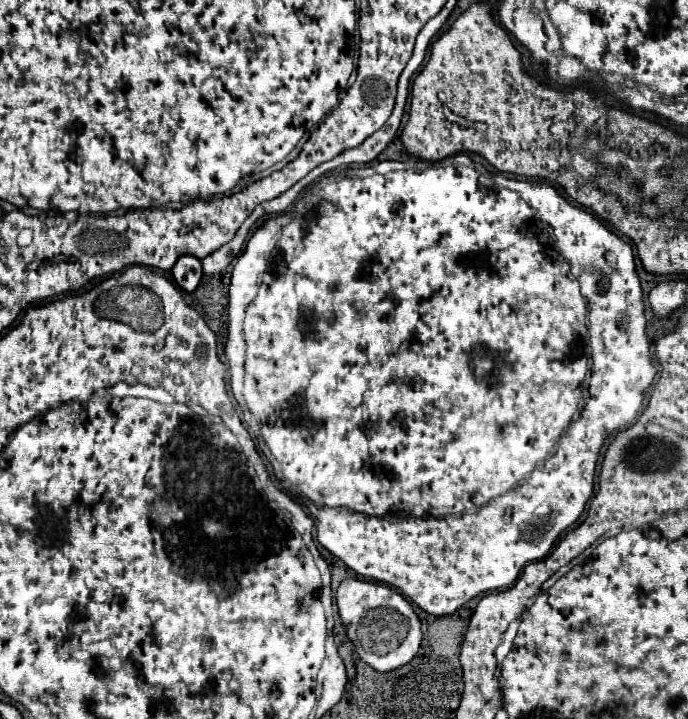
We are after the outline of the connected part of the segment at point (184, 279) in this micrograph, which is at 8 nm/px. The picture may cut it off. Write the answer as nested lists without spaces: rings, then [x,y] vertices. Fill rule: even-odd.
[[[184,256],[176,262],[176,266],[172,268],[172,276],[176,280],[176,284],[184,290],[184,292],[194,292],[196,286],[202,280],[202,264],[198,258],[192,256]]]

